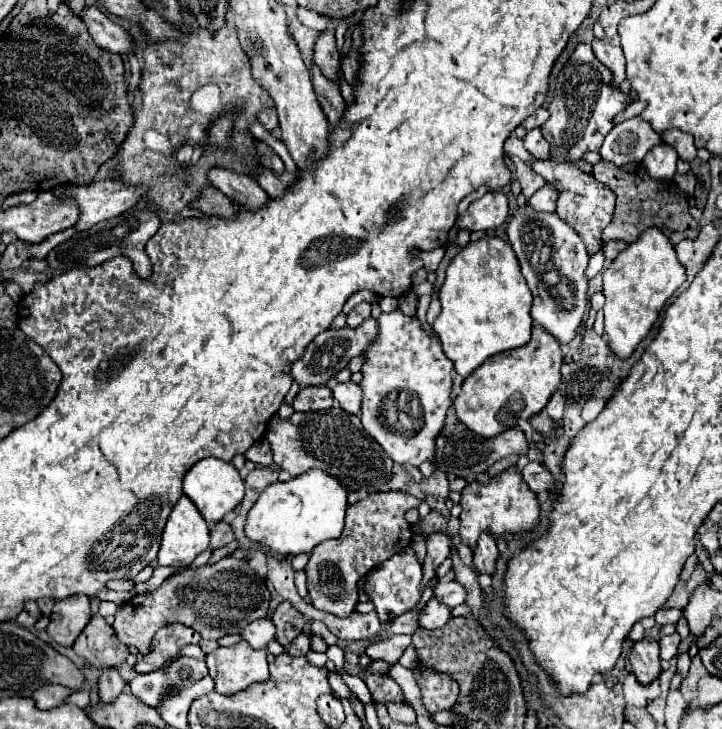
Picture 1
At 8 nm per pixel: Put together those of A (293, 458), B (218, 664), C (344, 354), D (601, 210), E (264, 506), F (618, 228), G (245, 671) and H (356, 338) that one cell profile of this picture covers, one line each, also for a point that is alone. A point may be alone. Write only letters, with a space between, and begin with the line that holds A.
A
B G
C H
D
E
F

